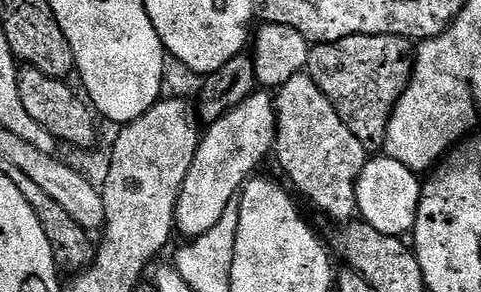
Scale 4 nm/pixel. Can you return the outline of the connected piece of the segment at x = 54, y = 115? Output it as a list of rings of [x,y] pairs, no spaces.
[[[22,67],[18,71],[18,86],[20,87],[20,100],[24,103],[28,115],[40,123],[54,136],[55,142],[67,141],[78,149],[90,149],[98,137],[98,129],[94,126],[96,113],[88,104],[87,98],[81,92],[74,93],[74,89],[65,80],[49,77],[33,67]]]

